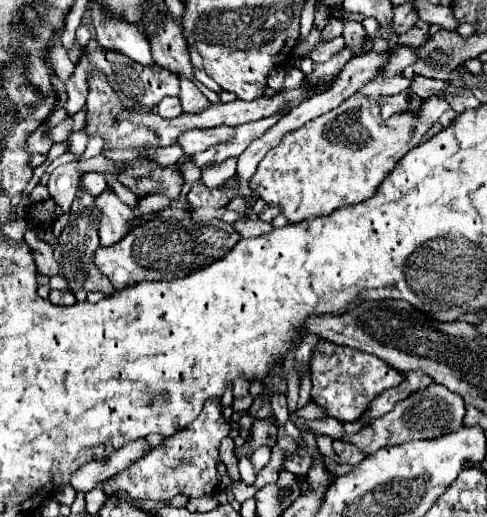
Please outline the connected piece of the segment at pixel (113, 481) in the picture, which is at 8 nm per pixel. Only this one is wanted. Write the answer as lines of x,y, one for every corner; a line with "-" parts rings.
207,400
199,418
189,424
189,428
183,428
165,438
161,446
153,448
147,456
131,464
125,472
109,478
103,492
111,496
117,488
121,494
127,492
133,498
143,500
169,500
177,494
185,494
187,498
215,494
219,490
219,482
215,476
215,466
219,462
219,442
223,440
223,436
229,434
229,430
231,426
221,414
219,400

